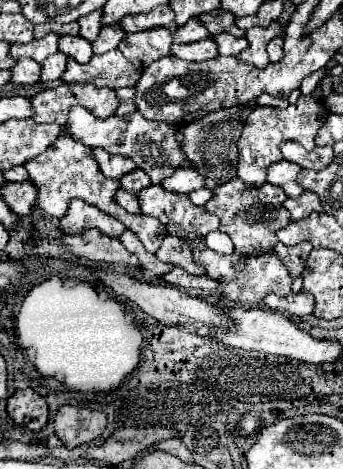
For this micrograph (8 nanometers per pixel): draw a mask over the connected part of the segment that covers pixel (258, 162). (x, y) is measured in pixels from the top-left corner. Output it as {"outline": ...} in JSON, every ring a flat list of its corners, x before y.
{"outline":[[299,96,295,104,289,104,285,110,281,108,271,108,271,106,257,106,243,128,243,134,237,142,239,146,239,166,237,166,237,176,245,182,247,188,259,188,267,180,267,166,275,164,281,160,281,150,279,144,293,140,299,142,301,146,307,146,307,150,315,148,315,134,325,122,327,108,323,102,313,100,311,96]]}

